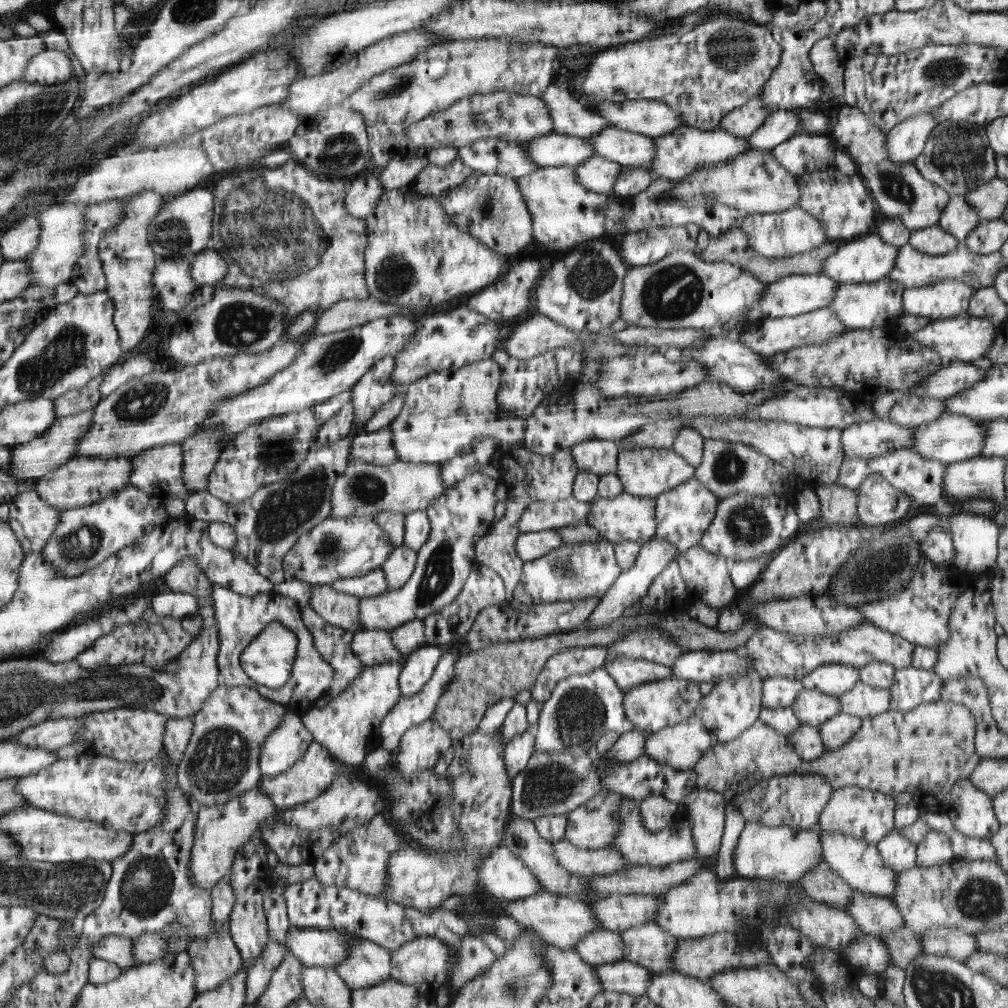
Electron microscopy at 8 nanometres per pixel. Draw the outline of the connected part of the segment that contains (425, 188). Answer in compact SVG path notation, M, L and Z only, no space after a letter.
M460 158L454 159L450 165L440 167L434 163L428 163L413 179L413 186L418 192L442 198L448 189L454 189L468 181L468 177L475 174L471 167L462 162Z

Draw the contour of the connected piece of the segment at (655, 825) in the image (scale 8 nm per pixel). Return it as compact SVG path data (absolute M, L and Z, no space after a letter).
M648 796L641 804L644 826L650 833L660 832L672 822L672 816L678 811L677 804L664 796Z

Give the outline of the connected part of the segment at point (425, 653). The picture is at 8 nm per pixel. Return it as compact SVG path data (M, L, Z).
M424 644L417 653L404 657L400 686L405 697L414 696L424 688L424 684L432 678L436 664L446 652L460 654L460 650L453 650L452 646Z

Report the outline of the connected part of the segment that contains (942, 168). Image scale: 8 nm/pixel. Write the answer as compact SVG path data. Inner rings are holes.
M945 120L930 132L922 153L912 163L927 181L946 189L951 196L963 196L997 178L995 155L985 125Z

